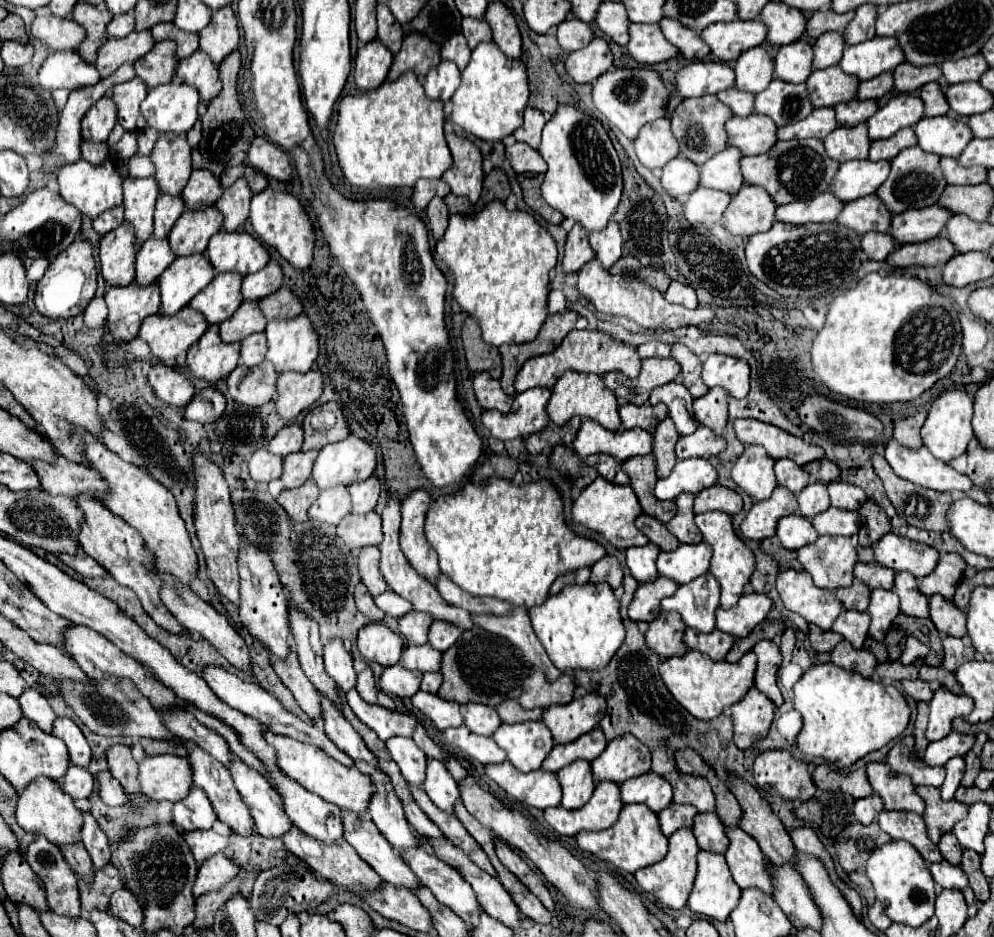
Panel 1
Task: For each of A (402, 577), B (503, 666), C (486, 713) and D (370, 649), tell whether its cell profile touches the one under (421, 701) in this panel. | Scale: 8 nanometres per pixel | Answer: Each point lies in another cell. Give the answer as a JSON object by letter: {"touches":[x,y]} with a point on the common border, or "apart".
{"A":"apart","B":{"touches":[448,699]},"C":{"touches":[462,714]},"D":"apart"}

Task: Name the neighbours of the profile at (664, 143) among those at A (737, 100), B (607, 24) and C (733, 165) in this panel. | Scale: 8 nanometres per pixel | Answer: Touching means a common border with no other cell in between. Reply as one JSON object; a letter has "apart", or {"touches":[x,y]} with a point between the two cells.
{"A":"apart","B":"apart","C":"apart"}

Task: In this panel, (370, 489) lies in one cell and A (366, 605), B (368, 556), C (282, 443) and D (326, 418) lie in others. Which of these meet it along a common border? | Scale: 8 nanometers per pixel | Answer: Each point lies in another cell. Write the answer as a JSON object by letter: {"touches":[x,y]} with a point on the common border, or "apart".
{"A":"apart","B":"apart","C":"apart","D":"apart"}

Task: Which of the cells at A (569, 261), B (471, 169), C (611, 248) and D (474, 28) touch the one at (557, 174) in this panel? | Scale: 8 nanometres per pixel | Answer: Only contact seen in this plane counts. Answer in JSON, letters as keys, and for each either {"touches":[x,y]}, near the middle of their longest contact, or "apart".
{"A":{"touches":[583,227]},"B":"apart","C":{"touches":[601,229]},"D":"apart"}

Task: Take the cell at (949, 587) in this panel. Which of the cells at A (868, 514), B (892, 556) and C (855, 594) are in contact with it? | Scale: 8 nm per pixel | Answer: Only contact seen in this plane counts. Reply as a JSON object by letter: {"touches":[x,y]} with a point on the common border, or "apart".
{"A":"apart","B":{"touches":[933,568]},"C":"apart"}

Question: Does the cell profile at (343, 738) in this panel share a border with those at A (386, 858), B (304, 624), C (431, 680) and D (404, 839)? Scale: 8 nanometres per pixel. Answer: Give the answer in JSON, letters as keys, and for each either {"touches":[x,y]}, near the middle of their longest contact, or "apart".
{"A":"apart","B":{"touches":[330,700]},"C":"apart","D":{"touches":[365,761]}}

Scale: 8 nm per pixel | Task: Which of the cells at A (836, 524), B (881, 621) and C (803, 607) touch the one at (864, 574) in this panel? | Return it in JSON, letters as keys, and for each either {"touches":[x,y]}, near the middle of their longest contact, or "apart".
{"A":"apart","B":{"touches":[883,588]},"C":"apart"}

